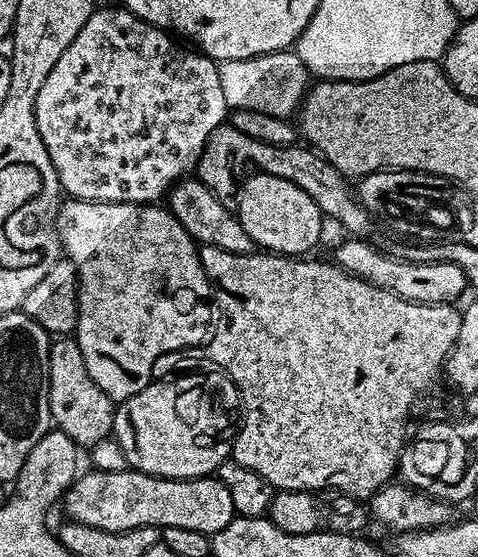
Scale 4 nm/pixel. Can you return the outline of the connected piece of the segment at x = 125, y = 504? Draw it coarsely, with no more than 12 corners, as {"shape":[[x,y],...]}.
{"shape":[[87,469],[65,517],[108,532],[235,518],[217,476]]}

